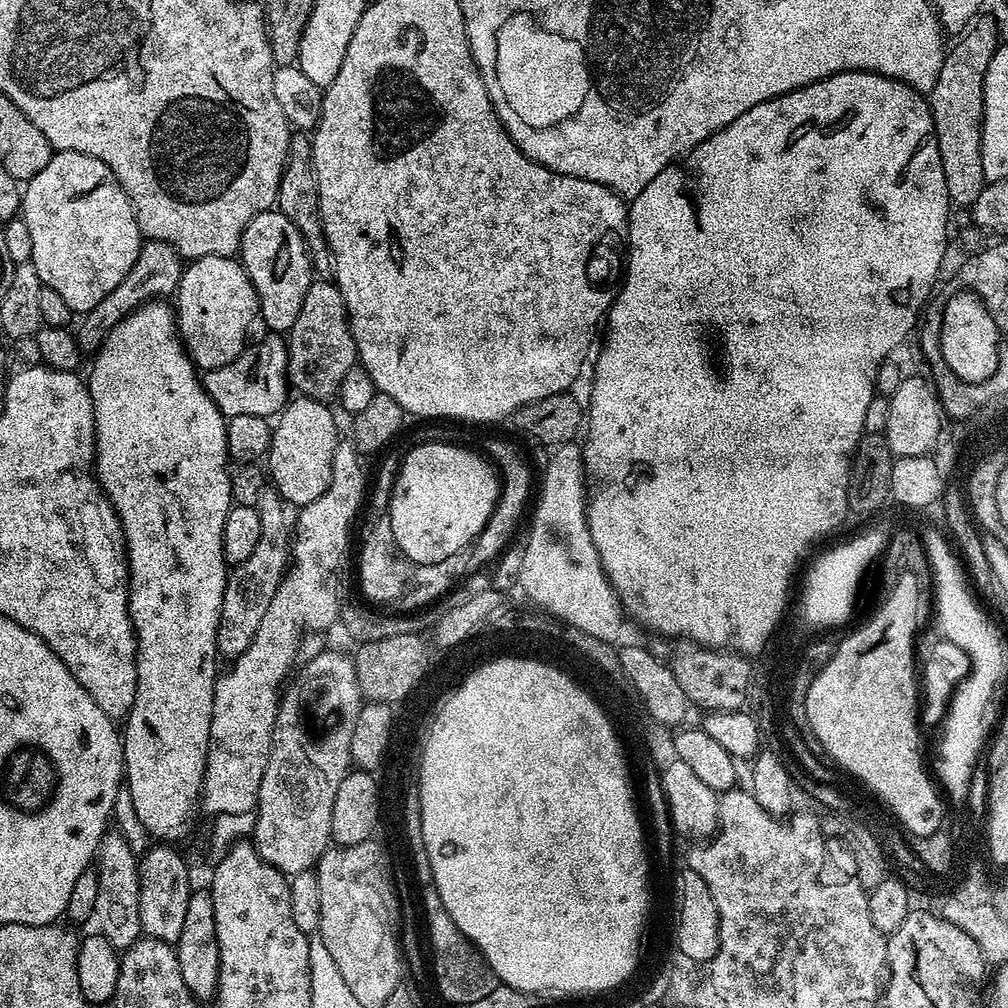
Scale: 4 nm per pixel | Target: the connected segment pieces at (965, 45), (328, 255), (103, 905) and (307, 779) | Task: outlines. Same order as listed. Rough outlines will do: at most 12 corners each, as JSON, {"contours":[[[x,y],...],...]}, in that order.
{"contours":[[[977,15],[944,54],[927,97],[956,208],[971,209],[982,170],[984,83],[1001,47]],[[293,135],[276,195],[315,275],[333,275],[312,141]],[[104,833],[95,923],[118,950],[141,939],[138,853]],[[348,652],[280,698],[254,843],[285,874],[330,846],[362,707]]]}

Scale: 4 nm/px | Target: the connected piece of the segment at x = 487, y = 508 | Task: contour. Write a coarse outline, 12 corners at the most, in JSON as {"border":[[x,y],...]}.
{"border":[[456,444],[403,453],[386,515],[413,565],[479,537],[500,494]]}

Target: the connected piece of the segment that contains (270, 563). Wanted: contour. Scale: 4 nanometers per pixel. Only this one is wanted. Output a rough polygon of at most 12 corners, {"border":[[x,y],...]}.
{"border":[[265,490],[246,562],[229,571],[216,650],[241,656],[290,567],[286,501]]}

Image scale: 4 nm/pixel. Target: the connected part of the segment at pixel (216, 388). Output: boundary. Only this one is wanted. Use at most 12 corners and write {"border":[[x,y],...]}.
{"border":[[249,343],[205,371],[204,391],[225,418],[284,411],[288,346]]}

